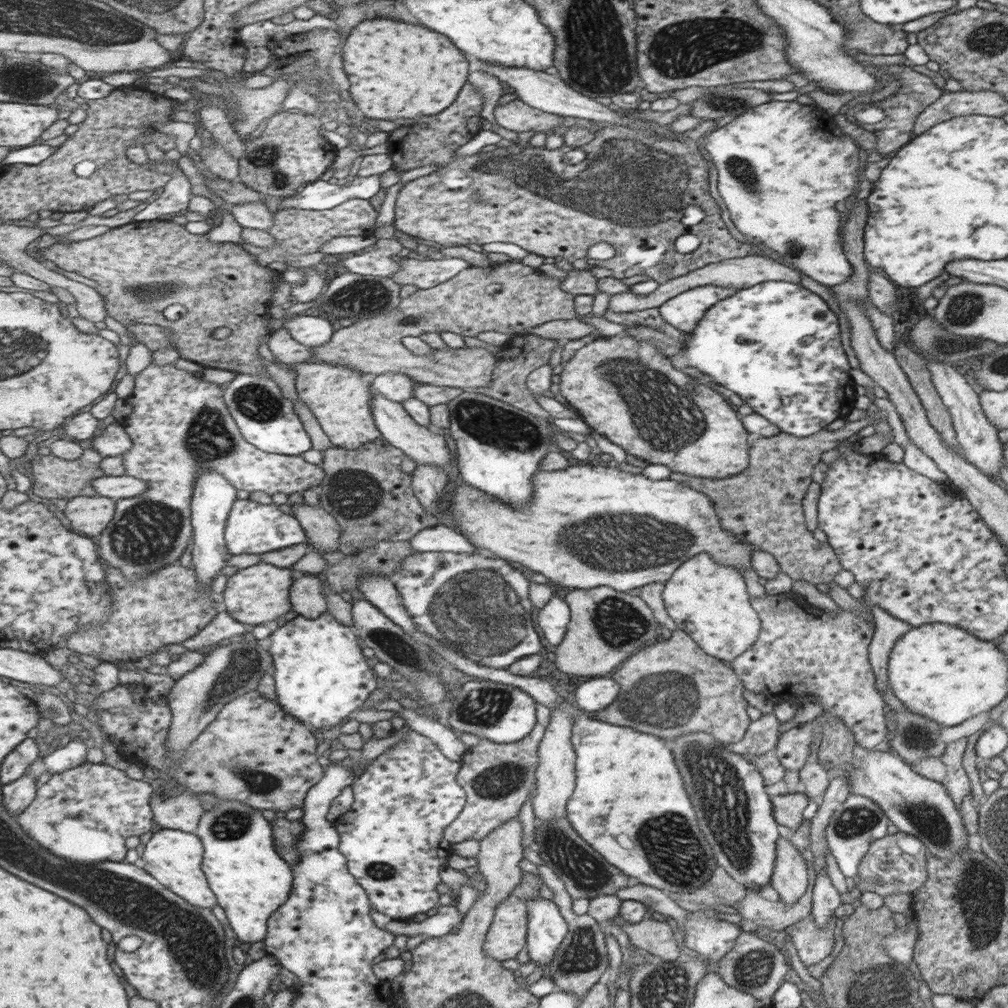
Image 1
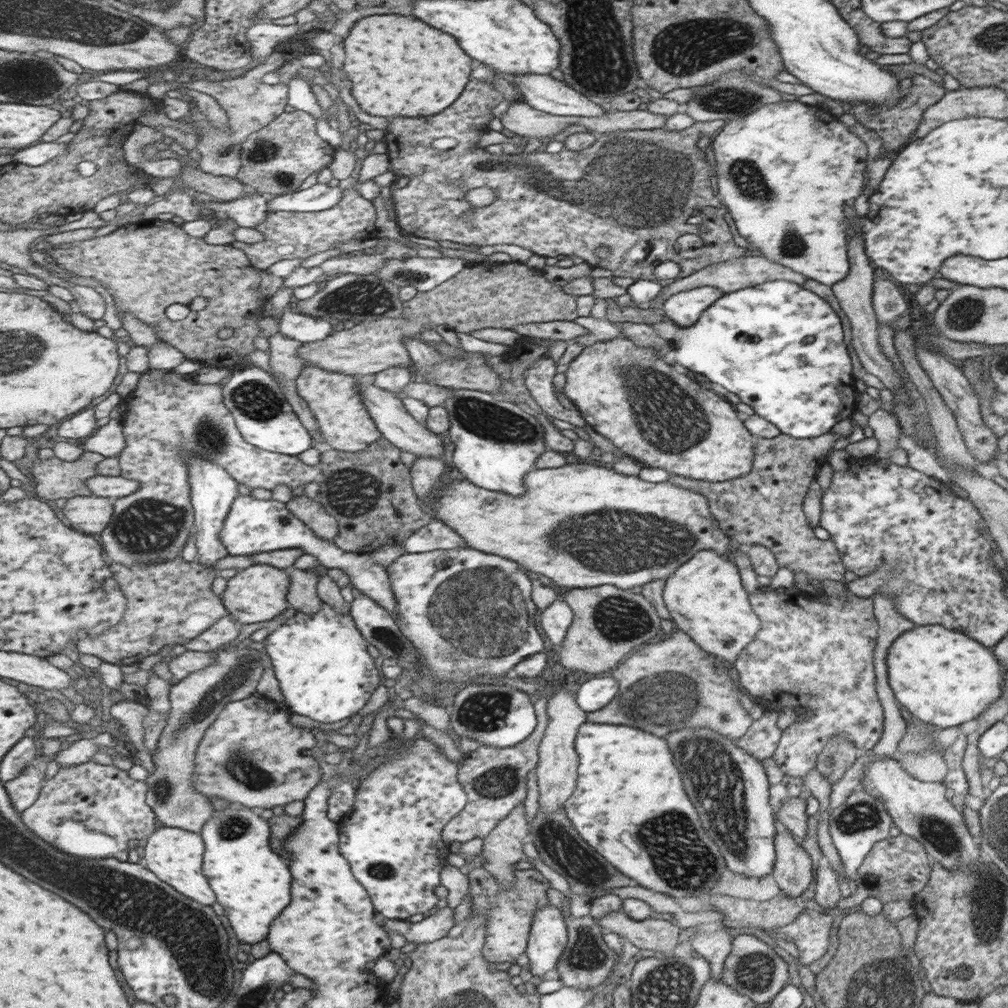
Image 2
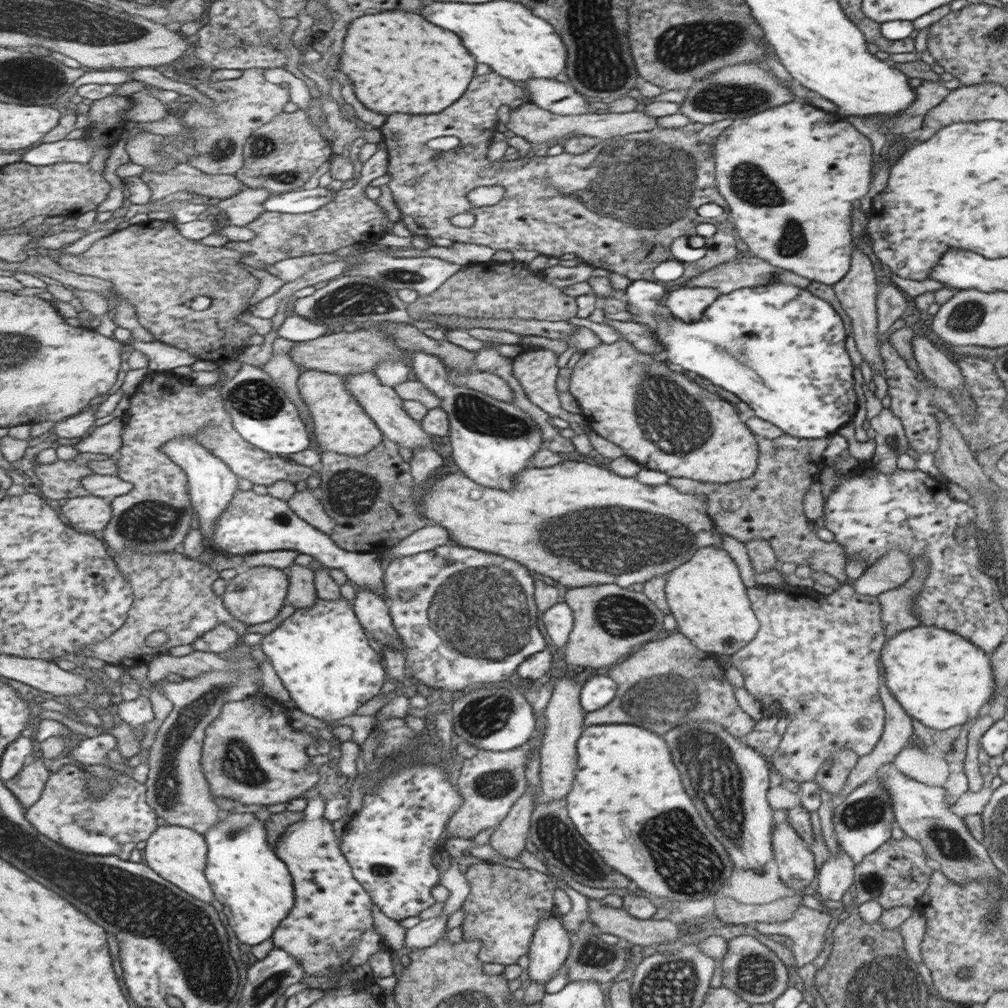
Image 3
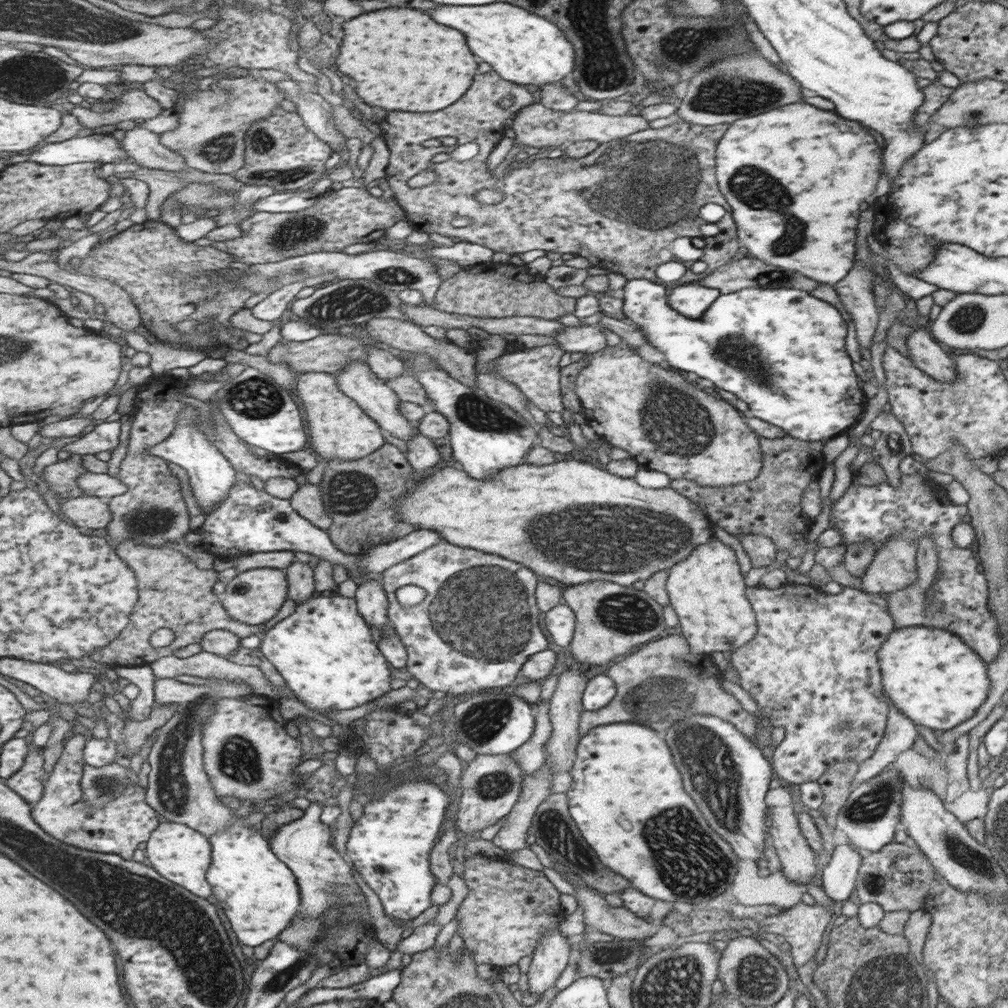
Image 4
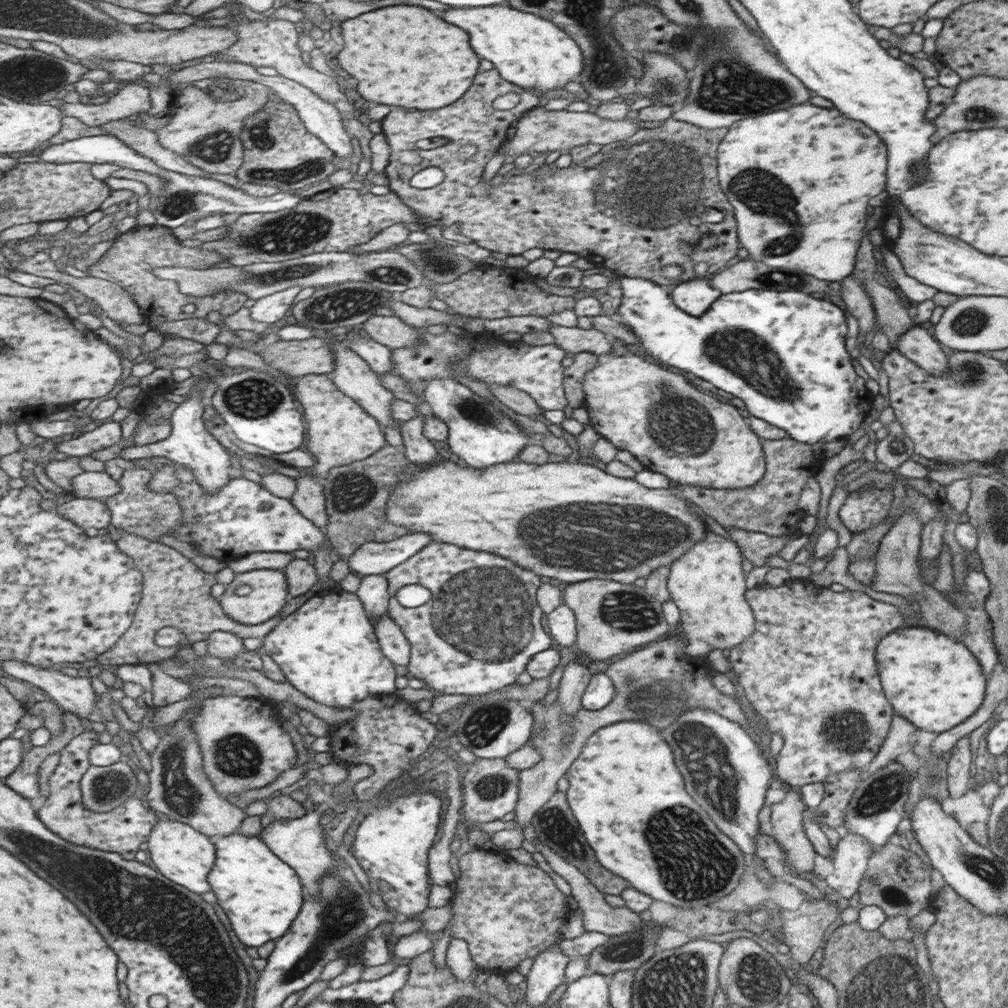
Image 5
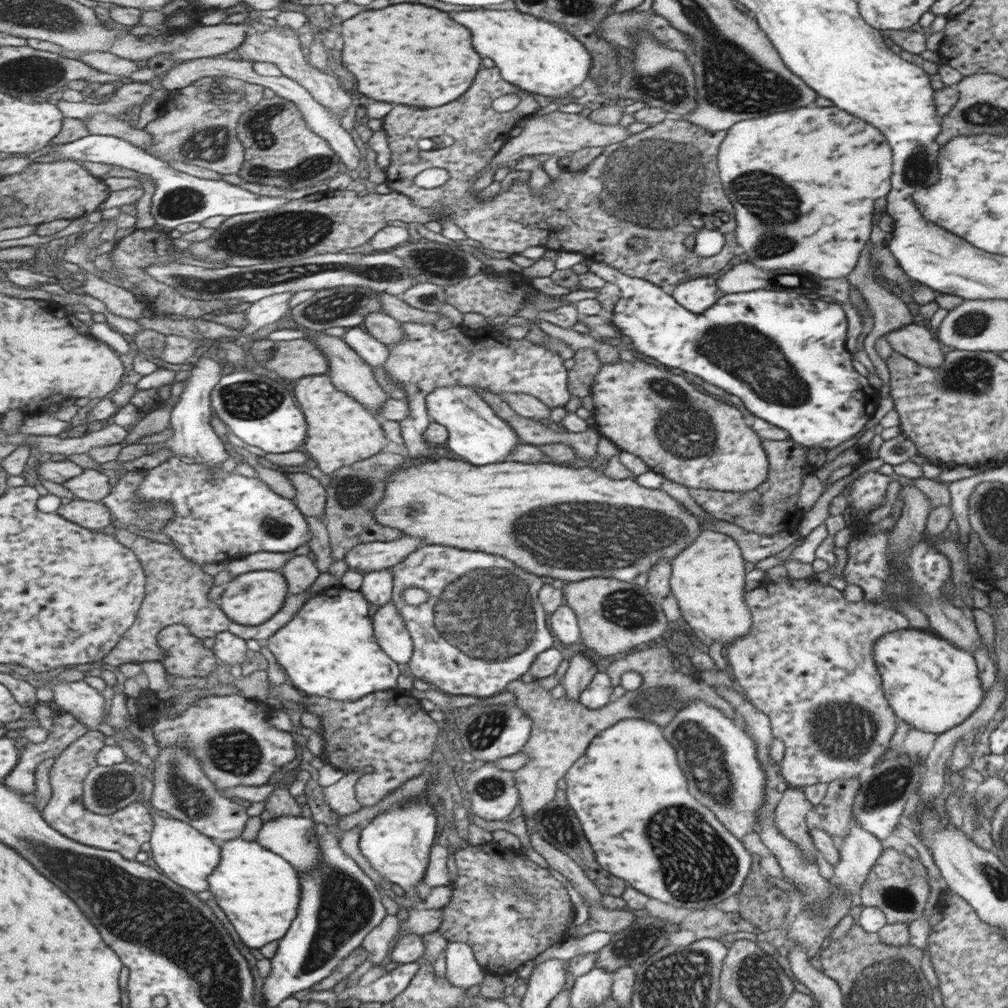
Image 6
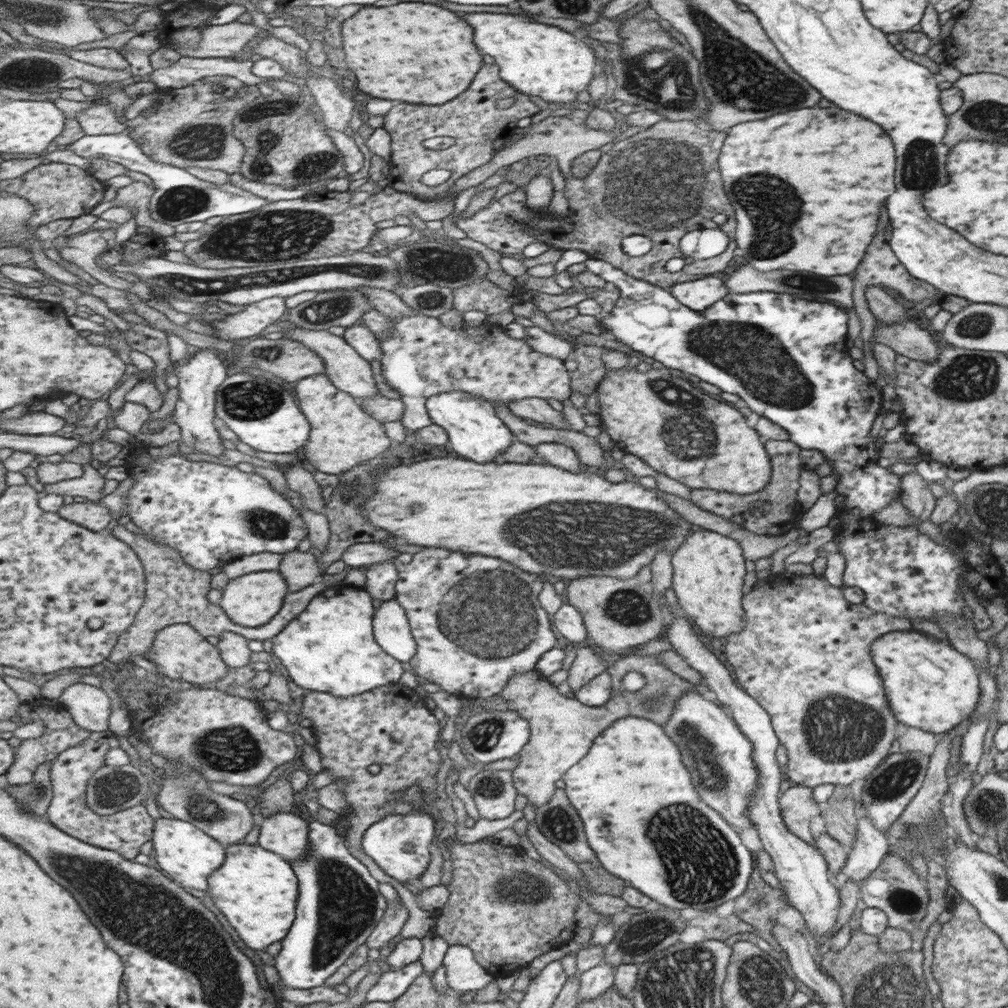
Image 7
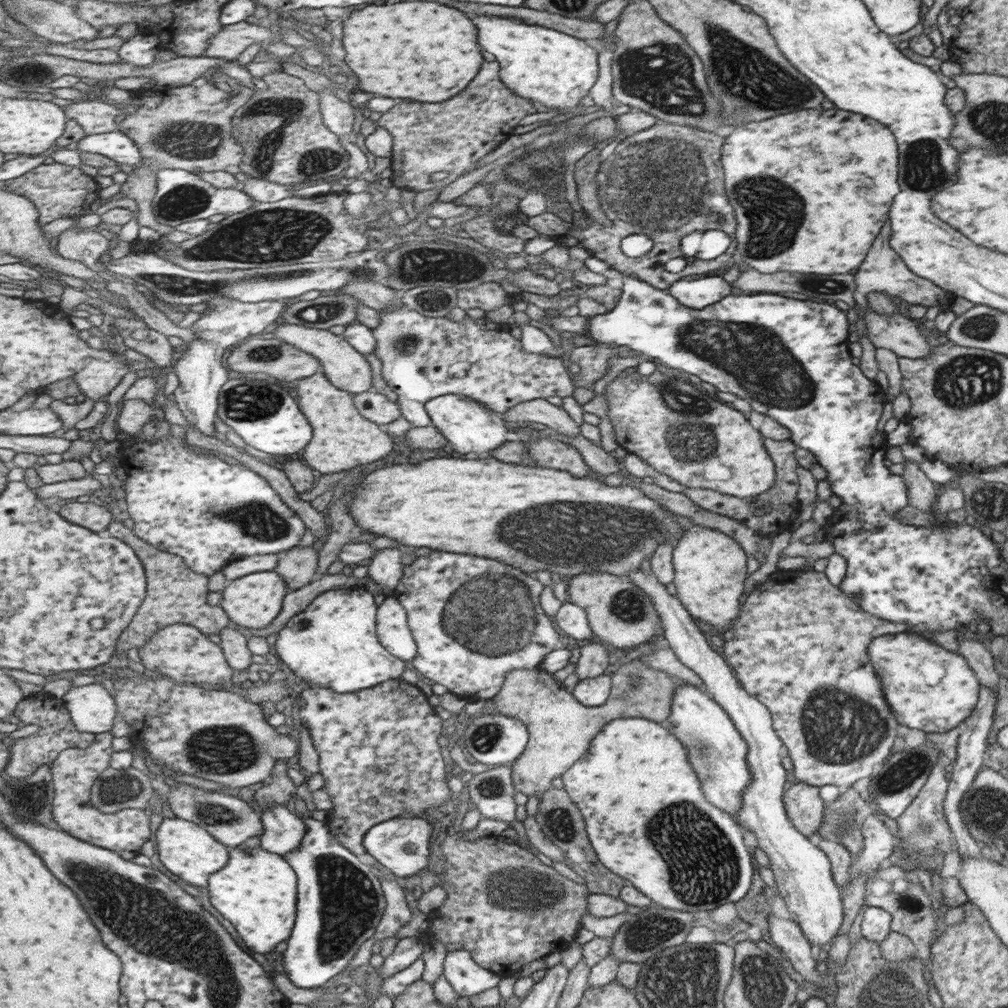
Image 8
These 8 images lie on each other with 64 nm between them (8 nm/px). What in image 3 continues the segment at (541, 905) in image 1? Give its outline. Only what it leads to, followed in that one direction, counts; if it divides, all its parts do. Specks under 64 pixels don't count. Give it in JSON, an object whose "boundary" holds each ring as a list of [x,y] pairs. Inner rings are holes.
{"boundary":[[[551,911],[537,921],[529,946],[527,974],[531,981],[547,983],[565,962],[571,949],[569,932],[561,925],[561,914]]]}

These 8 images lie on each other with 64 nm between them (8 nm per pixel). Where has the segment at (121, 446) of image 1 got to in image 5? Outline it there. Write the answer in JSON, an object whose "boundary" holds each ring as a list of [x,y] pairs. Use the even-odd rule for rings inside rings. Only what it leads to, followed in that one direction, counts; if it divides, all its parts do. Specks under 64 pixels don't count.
{"boundary":[[[109,421],[79,437],[54,443],[54,448],[62,454],[68,454],[69,457],[89,456],[97,450],[111,448],[121,441],[121,426],[121,423]]]}

